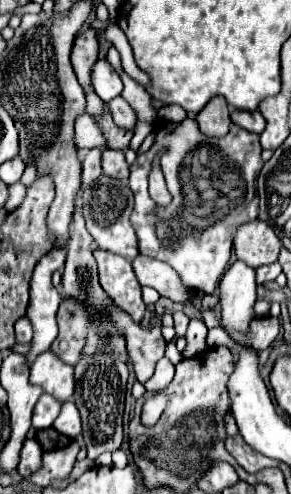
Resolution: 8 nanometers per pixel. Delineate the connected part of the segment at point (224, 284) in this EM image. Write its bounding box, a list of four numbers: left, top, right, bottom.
[219,260,255,330]

